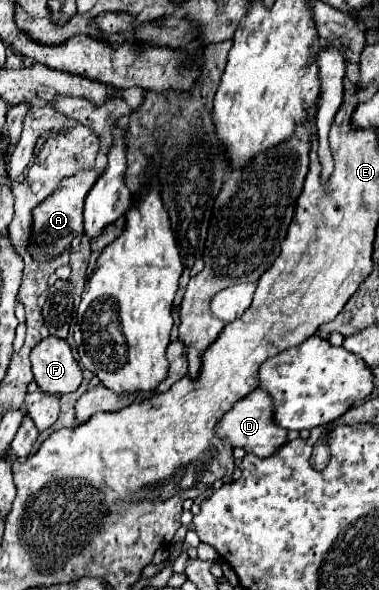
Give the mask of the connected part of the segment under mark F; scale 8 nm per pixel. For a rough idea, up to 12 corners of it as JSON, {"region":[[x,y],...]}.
{"region":[[42,339],[30,353],[48,395],[72,393],[82,369],[66,341]]}

